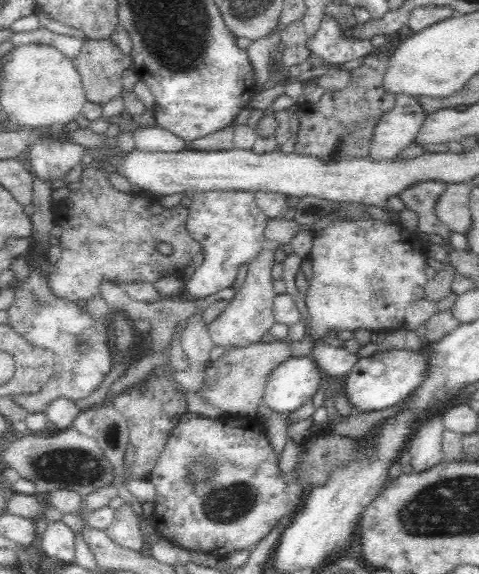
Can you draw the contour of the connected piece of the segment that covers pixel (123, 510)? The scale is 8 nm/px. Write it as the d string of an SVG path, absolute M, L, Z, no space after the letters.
M128 503L114 510L112 524L105 528L106 534L118 545L139 551L144 538L139 529L139 518Z

